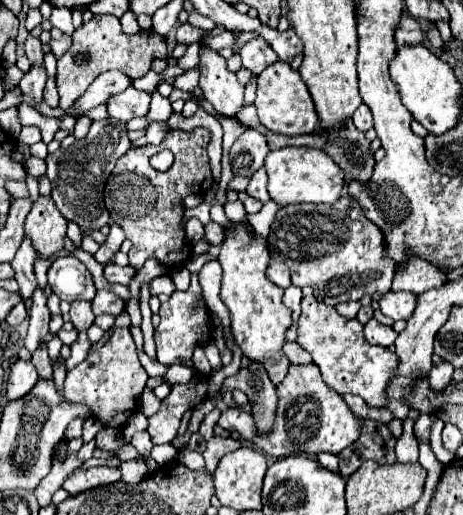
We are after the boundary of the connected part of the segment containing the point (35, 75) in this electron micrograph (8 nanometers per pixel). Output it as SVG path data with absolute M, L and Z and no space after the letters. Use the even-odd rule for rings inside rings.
M32 65L30 71L20 81L20 91L32 97L34 101L42 101L42 89L46 85L46 79L48 75L46 75L44 65Z

